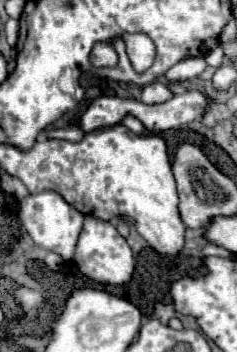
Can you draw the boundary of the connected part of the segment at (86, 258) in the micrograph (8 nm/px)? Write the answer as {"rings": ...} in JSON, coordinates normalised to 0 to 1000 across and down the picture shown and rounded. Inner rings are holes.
{"rings":[[[380,608],[354,619],[354,648],[329,676],[312,744],[354,784],[371,784],[380,795],[422,801],[422,807],[532,807],[532,801],[549,801],[549,790],[565,778],[565,727],[557,727],[557,710],[549,710],[532,676],[498,665],[498,653],[473,631],[414,625]]]}

